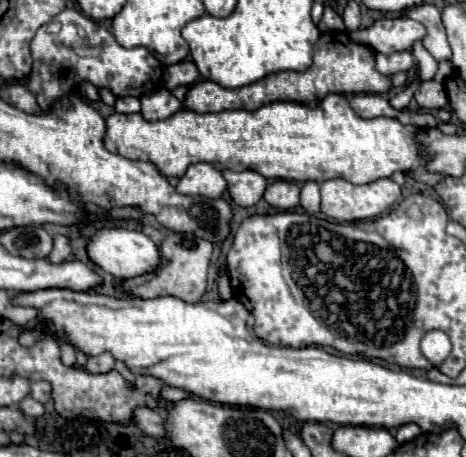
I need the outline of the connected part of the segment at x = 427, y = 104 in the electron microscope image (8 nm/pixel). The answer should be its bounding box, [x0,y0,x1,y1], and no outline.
[415,80,449,108]

